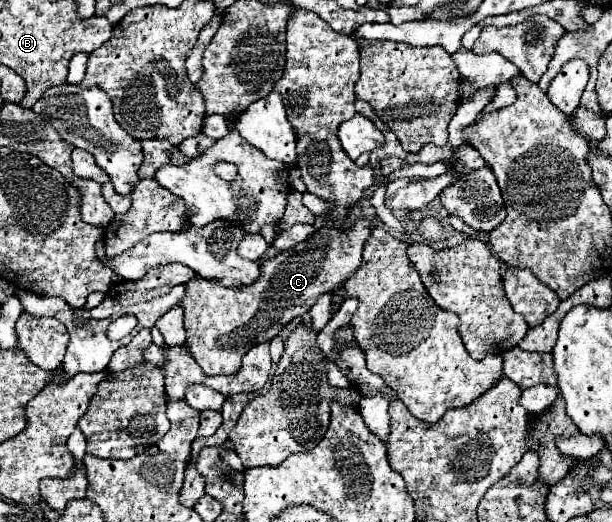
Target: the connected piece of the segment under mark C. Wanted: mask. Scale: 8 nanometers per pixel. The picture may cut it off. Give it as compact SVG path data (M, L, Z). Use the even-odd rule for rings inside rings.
M357 219L355 225L349 227L349 231L337 231L335 227L319 227L319 231L305 243L299 243L297 247L291 247L289 251L283 251L273 259L261 261L261 279L257 279L257 283L251 283L249 287L233 289L221 287L221 283L209 283L201 277L191 279L189 285L185 285L185 295L181 297L179 307L183 307L185 315L185 347L193 355L197 365L203 369L203 373L209 377L239 373L241 357L251 347L263 341L271 341L293 317L305 315L319 295L333 291L333 287L341 287L345 279L349 279L349 275L357 271L361 263L361 247L365 245L365 239L369 237L371 229L371 219Z

